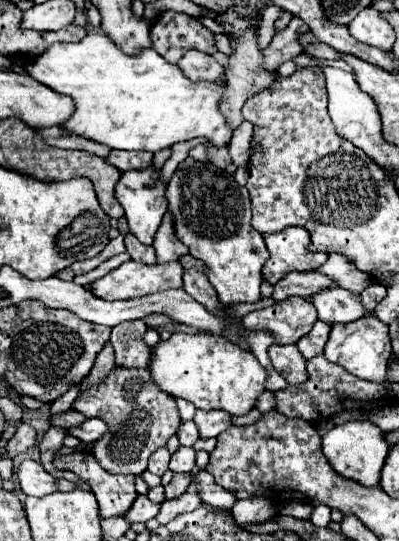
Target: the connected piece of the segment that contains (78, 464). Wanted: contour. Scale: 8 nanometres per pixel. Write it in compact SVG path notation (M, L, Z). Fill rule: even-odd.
M72 452L68 456L56 458L54 466L74 472L92 488L100 506L100 514L104 518L124 516L138 496L134 490L134 476L118 476L106 472L90 452Z

